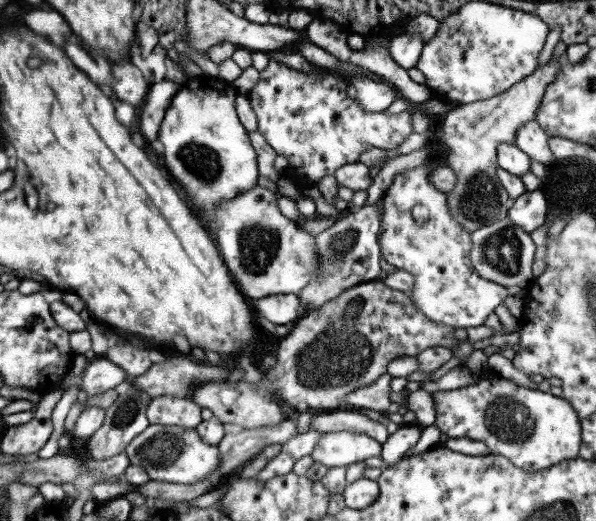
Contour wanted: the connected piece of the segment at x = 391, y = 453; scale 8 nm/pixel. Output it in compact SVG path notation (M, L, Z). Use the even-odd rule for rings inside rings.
M415 423L403 424L387 436L387 440L381 444L381 454L378 457L385 463L385 468L396 464L401 457L409 454L419 439L421 430Z

